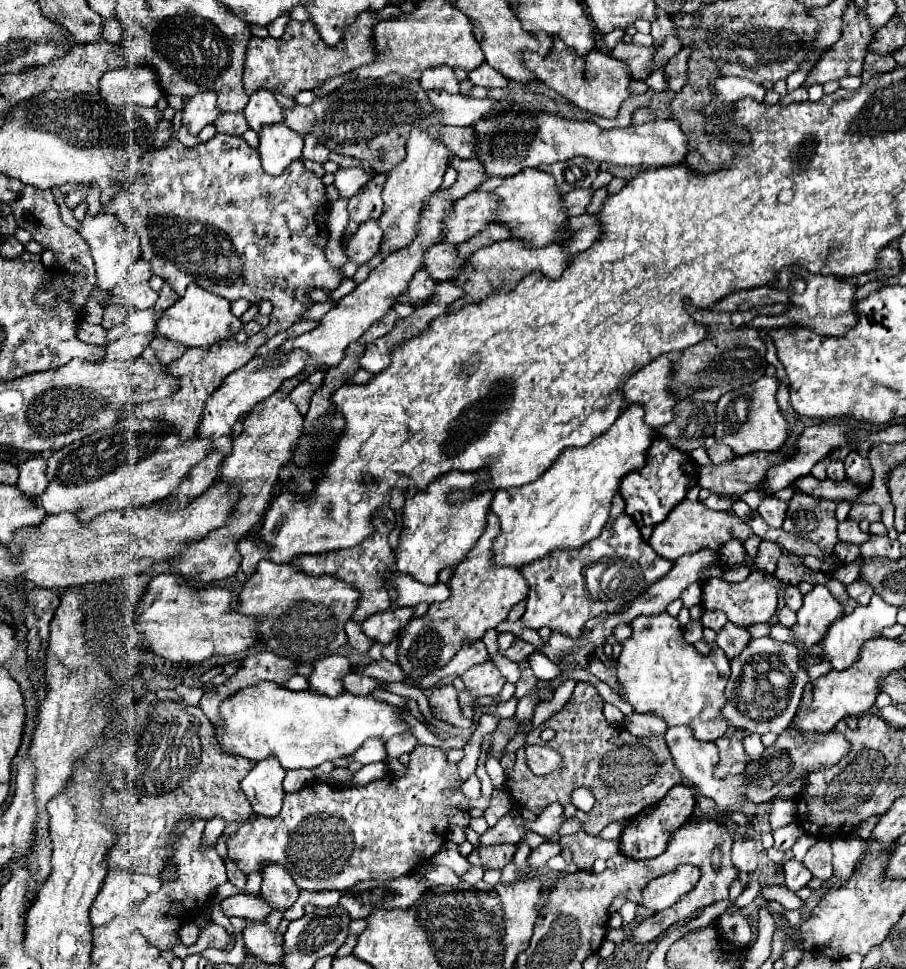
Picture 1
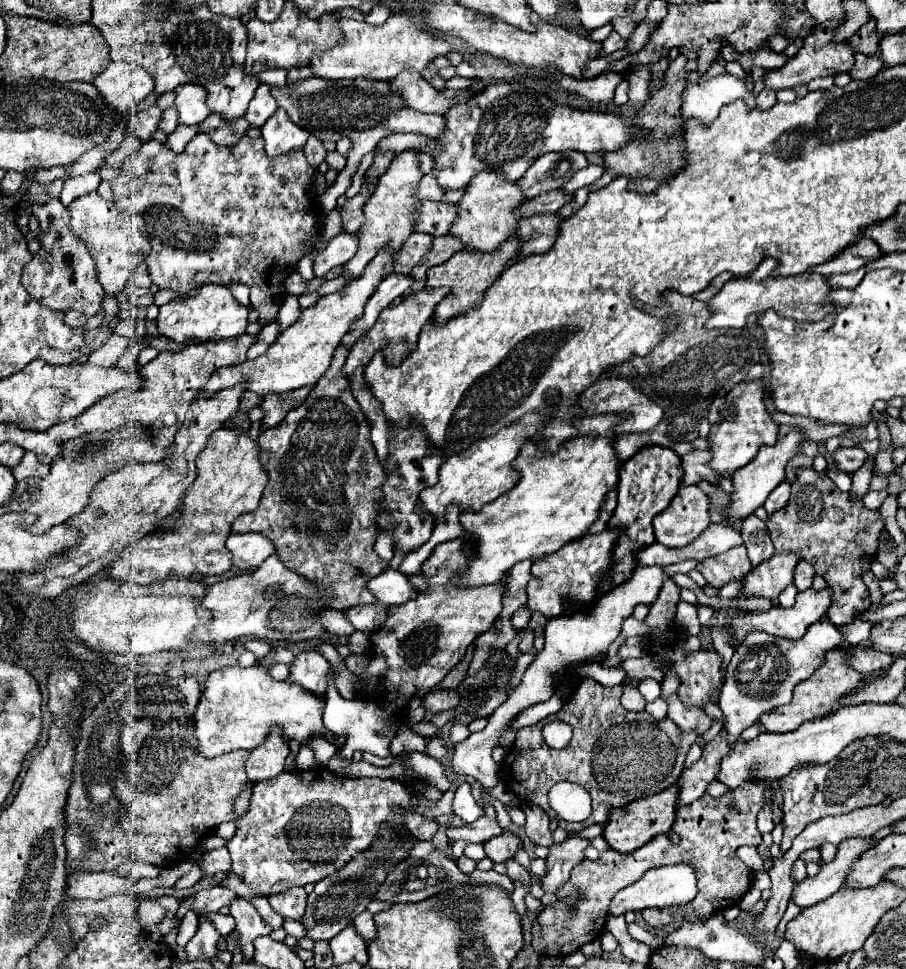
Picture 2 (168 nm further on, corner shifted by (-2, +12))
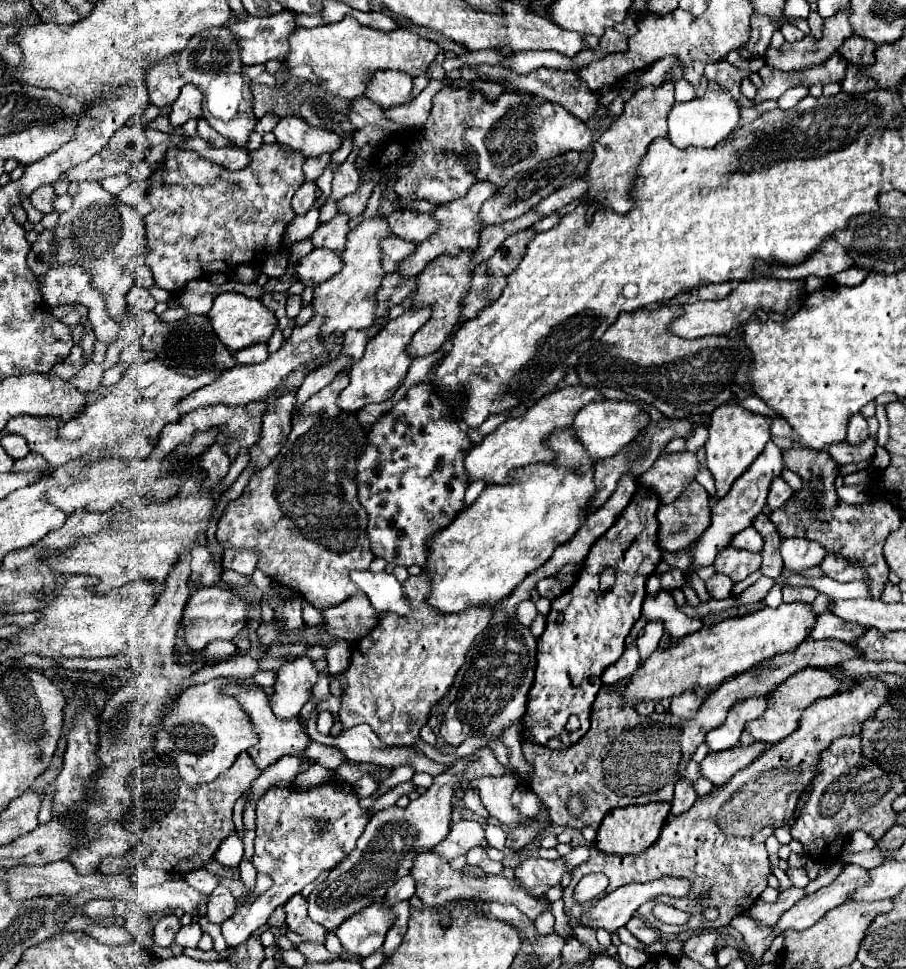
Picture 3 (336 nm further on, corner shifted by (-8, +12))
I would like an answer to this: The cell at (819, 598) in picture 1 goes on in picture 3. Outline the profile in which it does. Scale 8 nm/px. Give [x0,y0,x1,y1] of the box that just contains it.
[627,603,817,701]

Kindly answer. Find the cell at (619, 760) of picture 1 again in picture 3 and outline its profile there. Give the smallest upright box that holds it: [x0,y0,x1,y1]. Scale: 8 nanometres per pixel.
[521,637,861,829]

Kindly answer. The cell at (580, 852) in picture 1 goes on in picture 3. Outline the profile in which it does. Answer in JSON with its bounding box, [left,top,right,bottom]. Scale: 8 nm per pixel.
[515,857,569,897]

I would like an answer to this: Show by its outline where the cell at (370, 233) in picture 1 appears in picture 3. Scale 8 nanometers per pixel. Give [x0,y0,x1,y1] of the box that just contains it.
[297,249,343,283]

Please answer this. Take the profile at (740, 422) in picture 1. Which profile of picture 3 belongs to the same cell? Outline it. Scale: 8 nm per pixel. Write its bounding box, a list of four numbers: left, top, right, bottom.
[705,399,771,497]

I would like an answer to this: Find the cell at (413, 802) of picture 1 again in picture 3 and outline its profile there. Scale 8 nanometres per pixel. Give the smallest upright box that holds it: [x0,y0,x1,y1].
[221,783,369,945]

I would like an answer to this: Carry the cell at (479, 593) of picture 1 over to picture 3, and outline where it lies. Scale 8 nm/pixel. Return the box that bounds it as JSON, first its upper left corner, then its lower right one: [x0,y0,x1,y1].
[339,571,493,747]

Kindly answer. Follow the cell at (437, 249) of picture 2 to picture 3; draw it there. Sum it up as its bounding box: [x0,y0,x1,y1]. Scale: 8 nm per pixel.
[377,273,417,321]

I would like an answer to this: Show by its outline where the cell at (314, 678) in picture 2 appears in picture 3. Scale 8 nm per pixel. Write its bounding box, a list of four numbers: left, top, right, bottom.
[271,657,317,719]

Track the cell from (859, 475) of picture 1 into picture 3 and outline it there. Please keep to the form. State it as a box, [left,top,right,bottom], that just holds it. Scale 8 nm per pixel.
[827,437,877,465]

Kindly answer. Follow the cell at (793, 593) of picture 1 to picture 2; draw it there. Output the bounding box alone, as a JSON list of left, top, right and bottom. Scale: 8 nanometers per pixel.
[795,559,815,591]

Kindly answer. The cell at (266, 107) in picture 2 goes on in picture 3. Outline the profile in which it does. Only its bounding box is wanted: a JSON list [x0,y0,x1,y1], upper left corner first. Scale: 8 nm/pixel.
[255,113,279,133]

